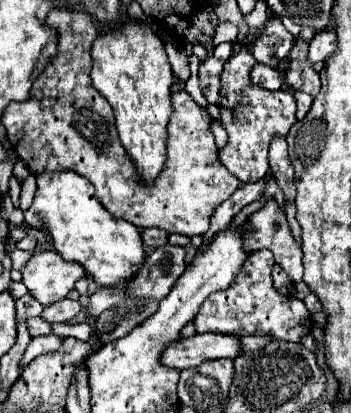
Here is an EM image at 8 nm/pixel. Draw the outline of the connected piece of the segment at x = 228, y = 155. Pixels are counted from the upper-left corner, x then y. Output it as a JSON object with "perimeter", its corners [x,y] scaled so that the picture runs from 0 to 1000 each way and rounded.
{"perimeter":[[[707,119],[661,133],[632,177],[632,225],[627,225],[627,298],[650,317],[650,351],[627,361],[632,400],[667,419],[689,443],[729,443],[764,414],[764,351],[786,327],[821,327],[821,312],[843,298],[843,245],[832,220],[758,220],[712,206],[712,167],[729,157],[729,143]]]}

